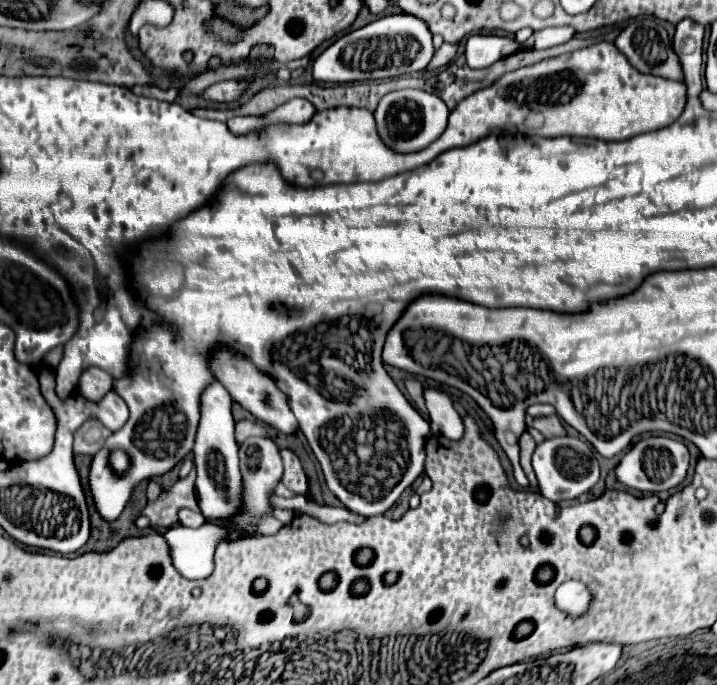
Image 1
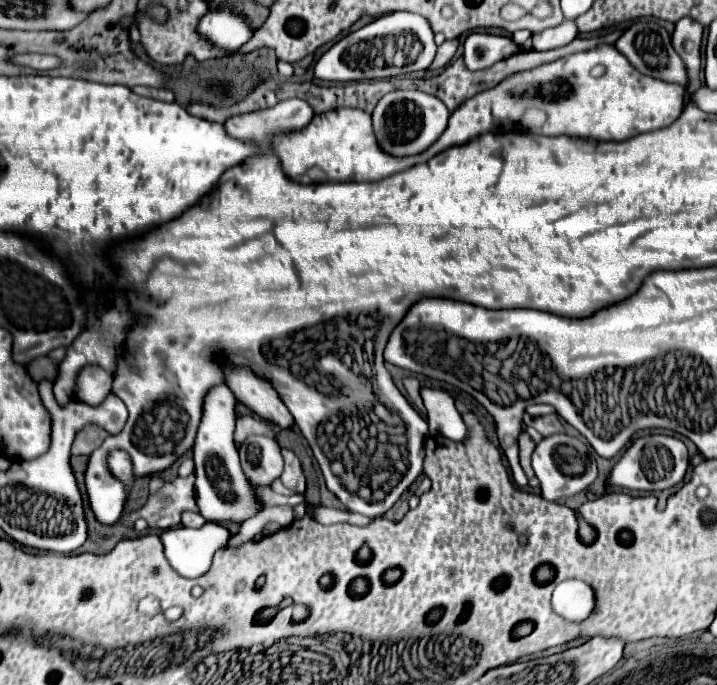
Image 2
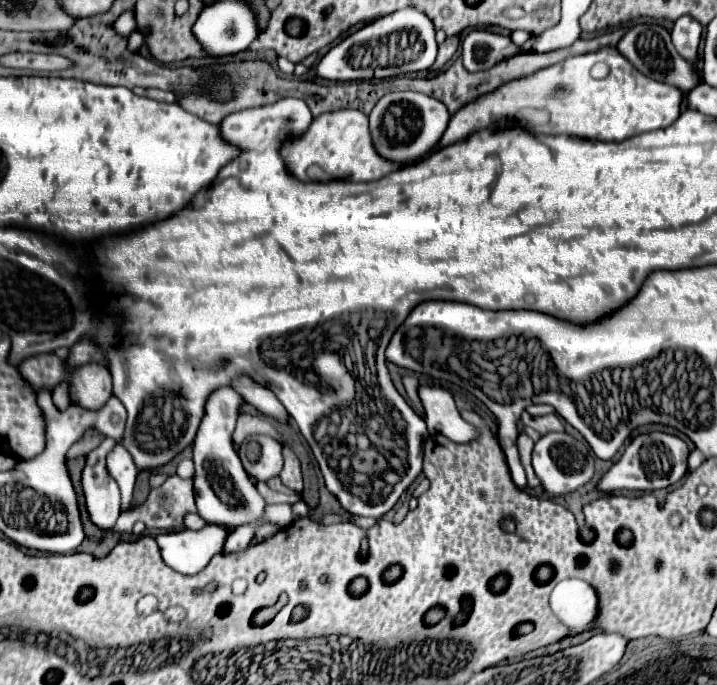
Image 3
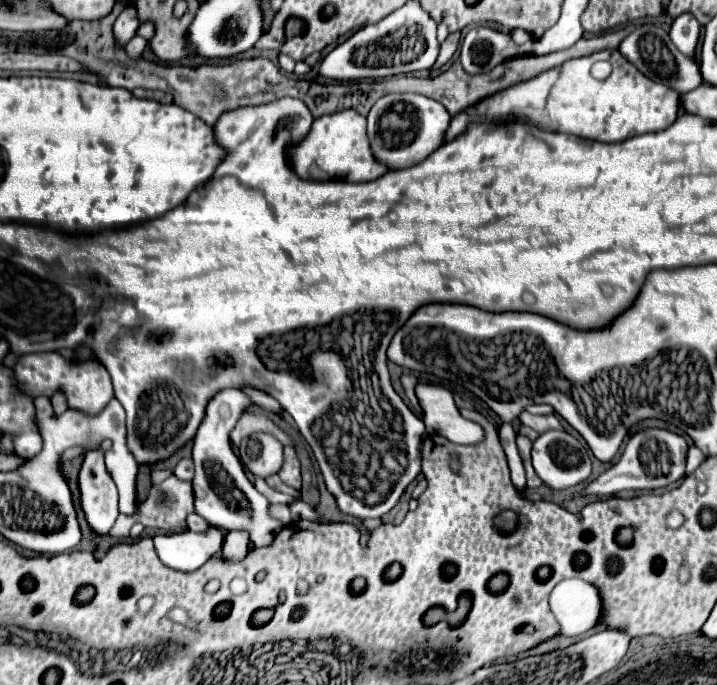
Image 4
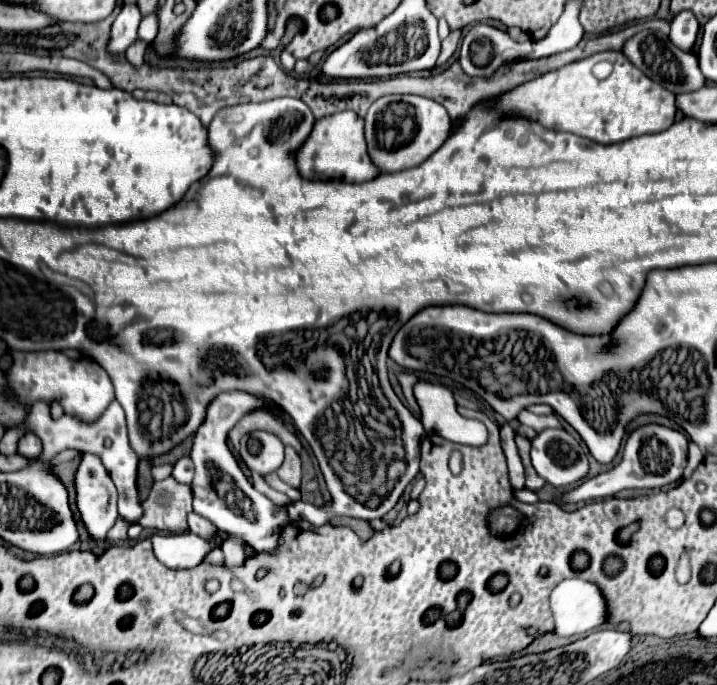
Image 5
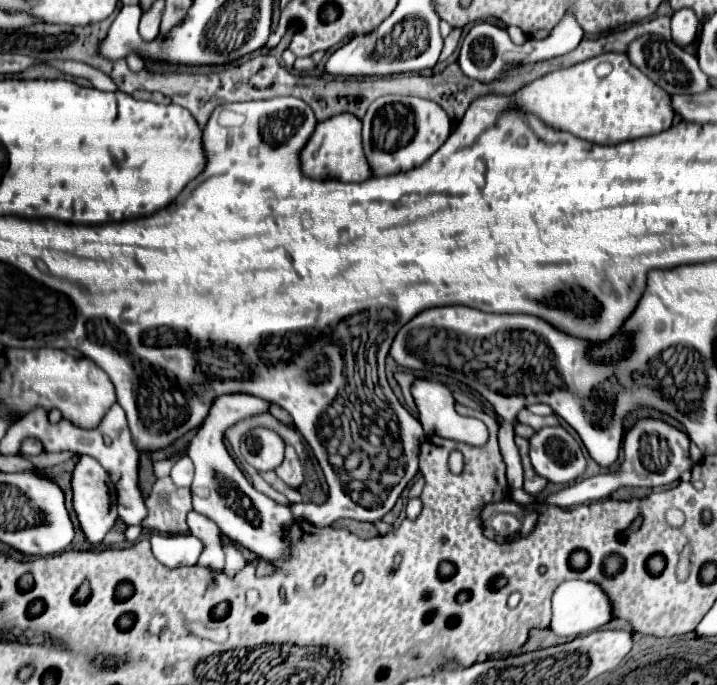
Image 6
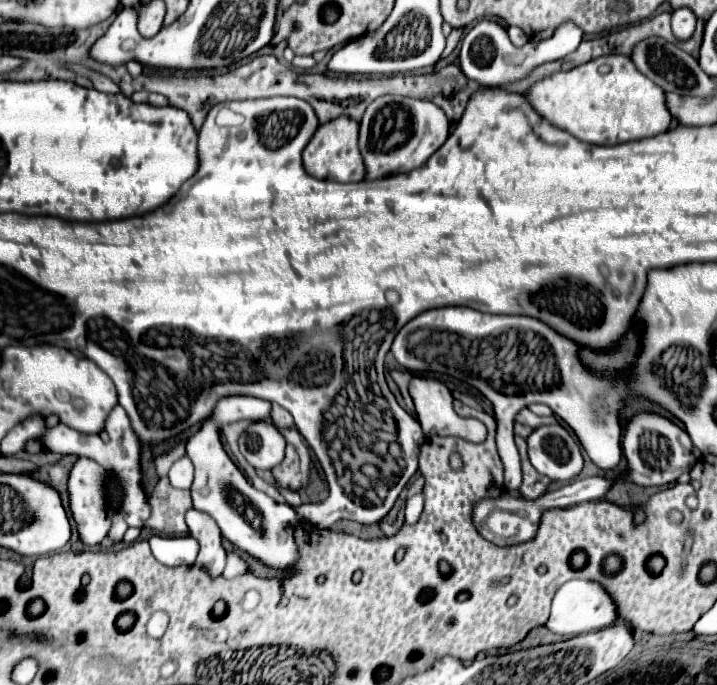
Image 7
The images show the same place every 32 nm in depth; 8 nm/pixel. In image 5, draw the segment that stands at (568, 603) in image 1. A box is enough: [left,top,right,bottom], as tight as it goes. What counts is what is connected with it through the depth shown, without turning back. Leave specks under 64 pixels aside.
[550,578,606,636]

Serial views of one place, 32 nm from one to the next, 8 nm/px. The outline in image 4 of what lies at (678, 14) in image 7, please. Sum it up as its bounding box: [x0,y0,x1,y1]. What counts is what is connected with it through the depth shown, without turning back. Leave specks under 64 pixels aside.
[670,14,700,56]

